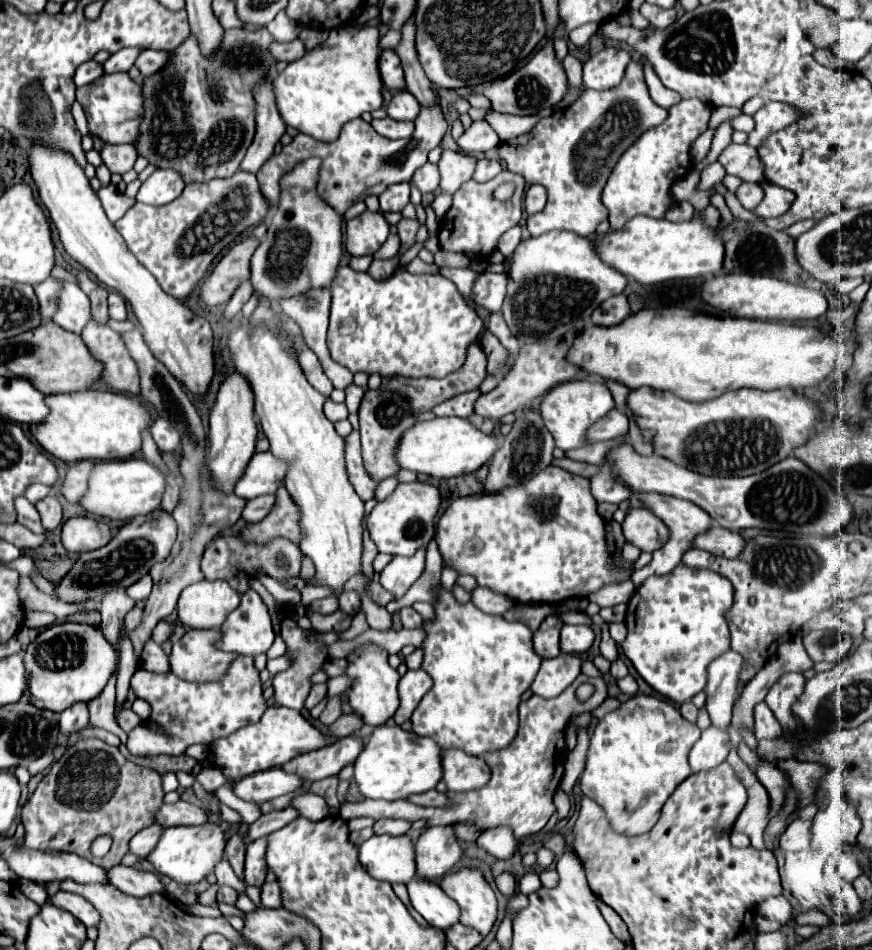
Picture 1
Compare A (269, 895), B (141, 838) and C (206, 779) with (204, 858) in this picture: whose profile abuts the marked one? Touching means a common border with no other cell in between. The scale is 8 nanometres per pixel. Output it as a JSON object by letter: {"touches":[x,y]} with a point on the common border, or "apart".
{"A":"apart","B":{"touches":[157,842]},"C":"apart"}

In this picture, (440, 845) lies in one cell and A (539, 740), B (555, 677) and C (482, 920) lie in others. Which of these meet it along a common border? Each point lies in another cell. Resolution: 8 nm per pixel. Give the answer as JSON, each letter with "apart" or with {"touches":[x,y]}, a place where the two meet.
{"A":{"touches":[439,825]},"B":"apart","C":{"touches":[447,874]}}

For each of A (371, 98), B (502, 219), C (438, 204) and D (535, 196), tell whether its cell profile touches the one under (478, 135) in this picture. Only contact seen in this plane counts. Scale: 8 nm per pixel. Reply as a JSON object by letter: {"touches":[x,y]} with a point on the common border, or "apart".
{"A":"apart","B":"apart","C":"apart","D":"apart"}

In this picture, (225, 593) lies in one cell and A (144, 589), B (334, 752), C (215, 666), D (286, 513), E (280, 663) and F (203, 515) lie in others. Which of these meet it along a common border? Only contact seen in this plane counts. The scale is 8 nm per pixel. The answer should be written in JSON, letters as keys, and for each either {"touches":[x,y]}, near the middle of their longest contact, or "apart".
{"A":"apart","B":"apart","C":{"touches":[203,628]},"D":"apart","E":"apart","F":{"touches":[181,592]}}

